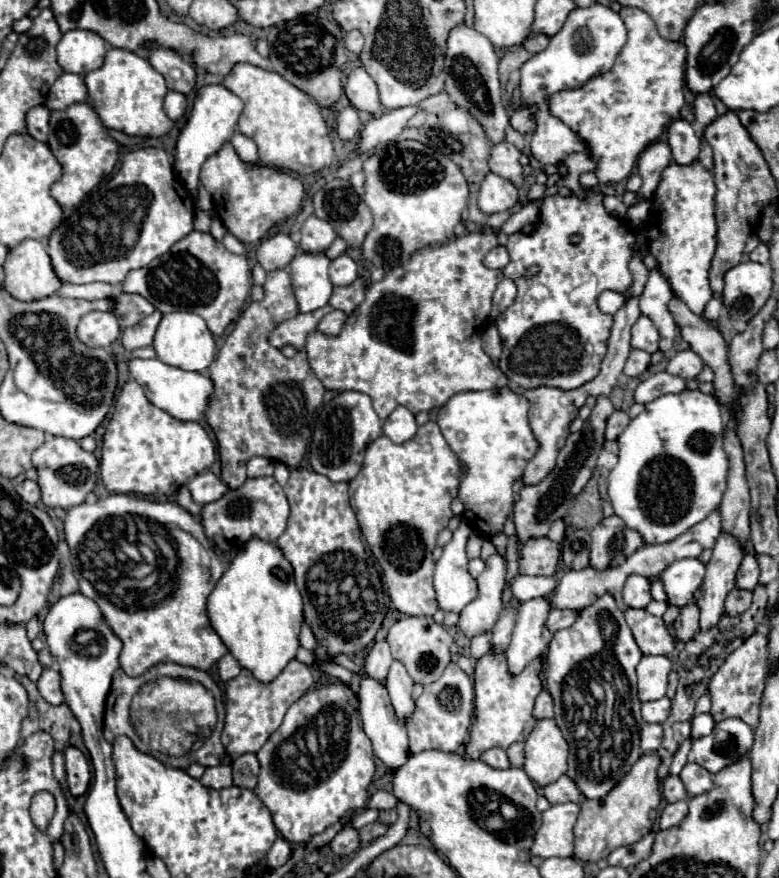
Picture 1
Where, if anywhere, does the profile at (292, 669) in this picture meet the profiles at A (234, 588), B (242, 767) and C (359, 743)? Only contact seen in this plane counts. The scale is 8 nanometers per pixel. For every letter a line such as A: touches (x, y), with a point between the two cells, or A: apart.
A: touches (273, 679)
B: touches (242, 754)
C: touches (283, 718)

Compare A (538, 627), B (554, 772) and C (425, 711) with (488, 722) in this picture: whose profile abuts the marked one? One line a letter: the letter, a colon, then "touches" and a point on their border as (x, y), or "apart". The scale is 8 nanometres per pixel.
A: touches (524, 666)
B: touches (530, 731)
C: touches (473, 712)

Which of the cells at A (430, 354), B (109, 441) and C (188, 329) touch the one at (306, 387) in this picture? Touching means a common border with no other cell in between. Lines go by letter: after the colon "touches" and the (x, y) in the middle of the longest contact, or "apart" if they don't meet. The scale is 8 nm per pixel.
A: touches (313, 371)
B: touches (217, 450)
C: touches (214, 358)

